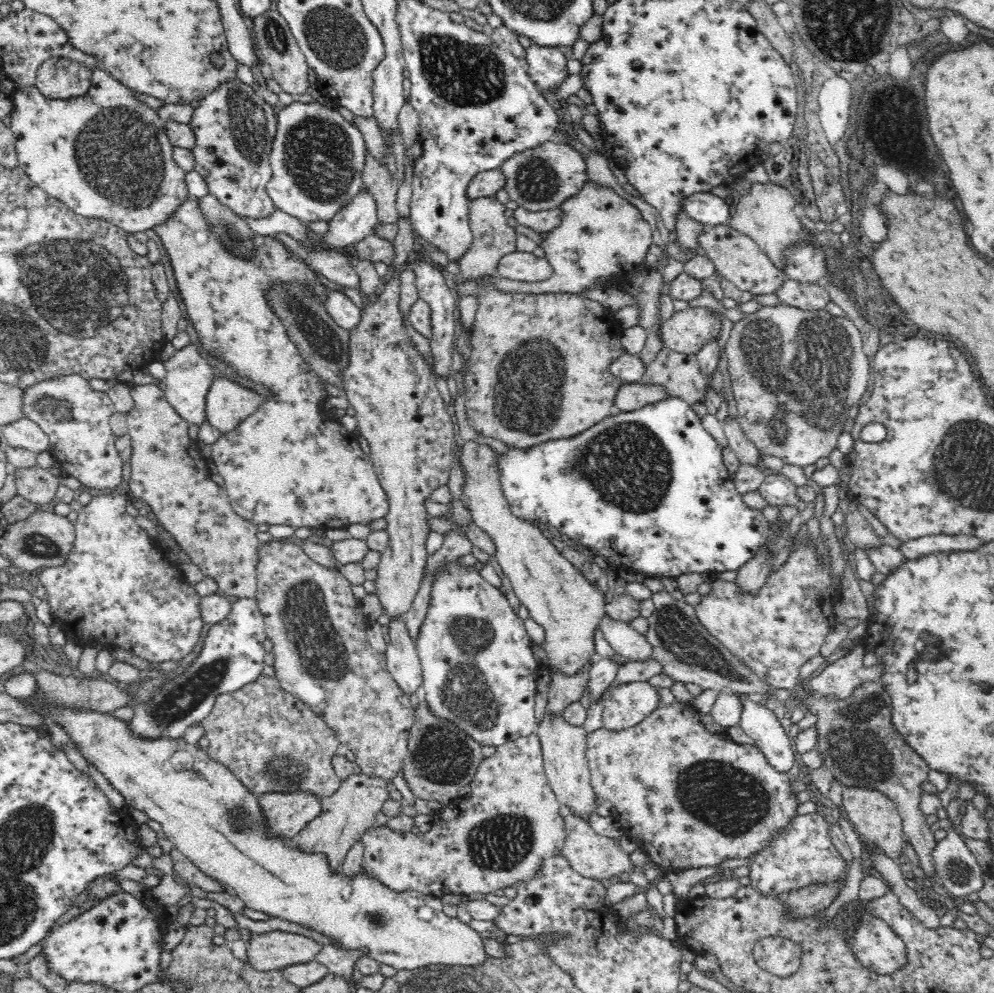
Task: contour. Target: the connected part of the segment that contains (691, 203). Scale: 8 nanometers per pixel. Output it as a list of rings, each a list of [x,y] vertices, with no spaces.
[[[700,192],[686,198],[682,207],[690,219],[706,226],[727,225],[730,222],[728,202],[711,192]]]

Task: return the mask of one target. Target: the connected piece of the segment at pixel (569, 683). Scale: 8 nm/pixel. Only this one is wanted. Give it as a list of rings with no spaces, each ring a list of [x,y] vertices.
[[[595,651],[591,659],[573,676],[566,677],[552,672],[552,686],[550,686],[547,706],[547,714],[550,717],[562,717],[564,709],[577,702],[583,692],[587,691],[588,672],[598,659],[600,656]]]

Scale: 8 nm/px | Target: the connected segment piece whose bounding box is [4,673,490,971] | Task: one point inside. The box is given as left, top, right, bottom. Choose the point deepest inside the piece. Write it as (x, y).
(207, 813)

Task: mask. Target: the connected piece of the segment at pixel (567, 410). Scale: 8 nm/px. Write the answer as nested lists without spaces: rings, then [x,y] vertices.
[[[484,274],[481,278],[462,281],[458,277],[451,279],[451,285],[453,291],[457,297],[474,296],[478,300],[478,308],[476,311],[475,321],[473,327],[470,329],[471,343],[473,344],[472,362],[474,366],[482,368],[482,372],[490,370],[494,366],[496,370],[496,376],[498,378],[498,384],[494,386],[494,392],[496,392],[496,416],[498,418],[470,418],[467,420],[469,424],[478,433],[481,433],[485,437],[498,438],[502,440],[507,446],[514,446],[516,448],[530,448],[536,444],[546,442],[547,440],[558,440],[566,437],[577,436],[579,433],[585,432],[588,428],[594,427],[594,424],[601,422],[607,416],[615,413],[615,396],[618,389],[624,384],[624,381],[610,371],[611,364],[619,359],[624,353],[624,347],[622,341],[616,336],[618,330],[620,330],[621,323],[616,322],[616,318],[612,316],[612,329],[610,329],[610,309],[604,307],[603,304],[589,300],[589,298],[574,296],[569,294],[528,294],[520,292],[506,292],[502,289],[498,289],[492,278],[497,274]]]

